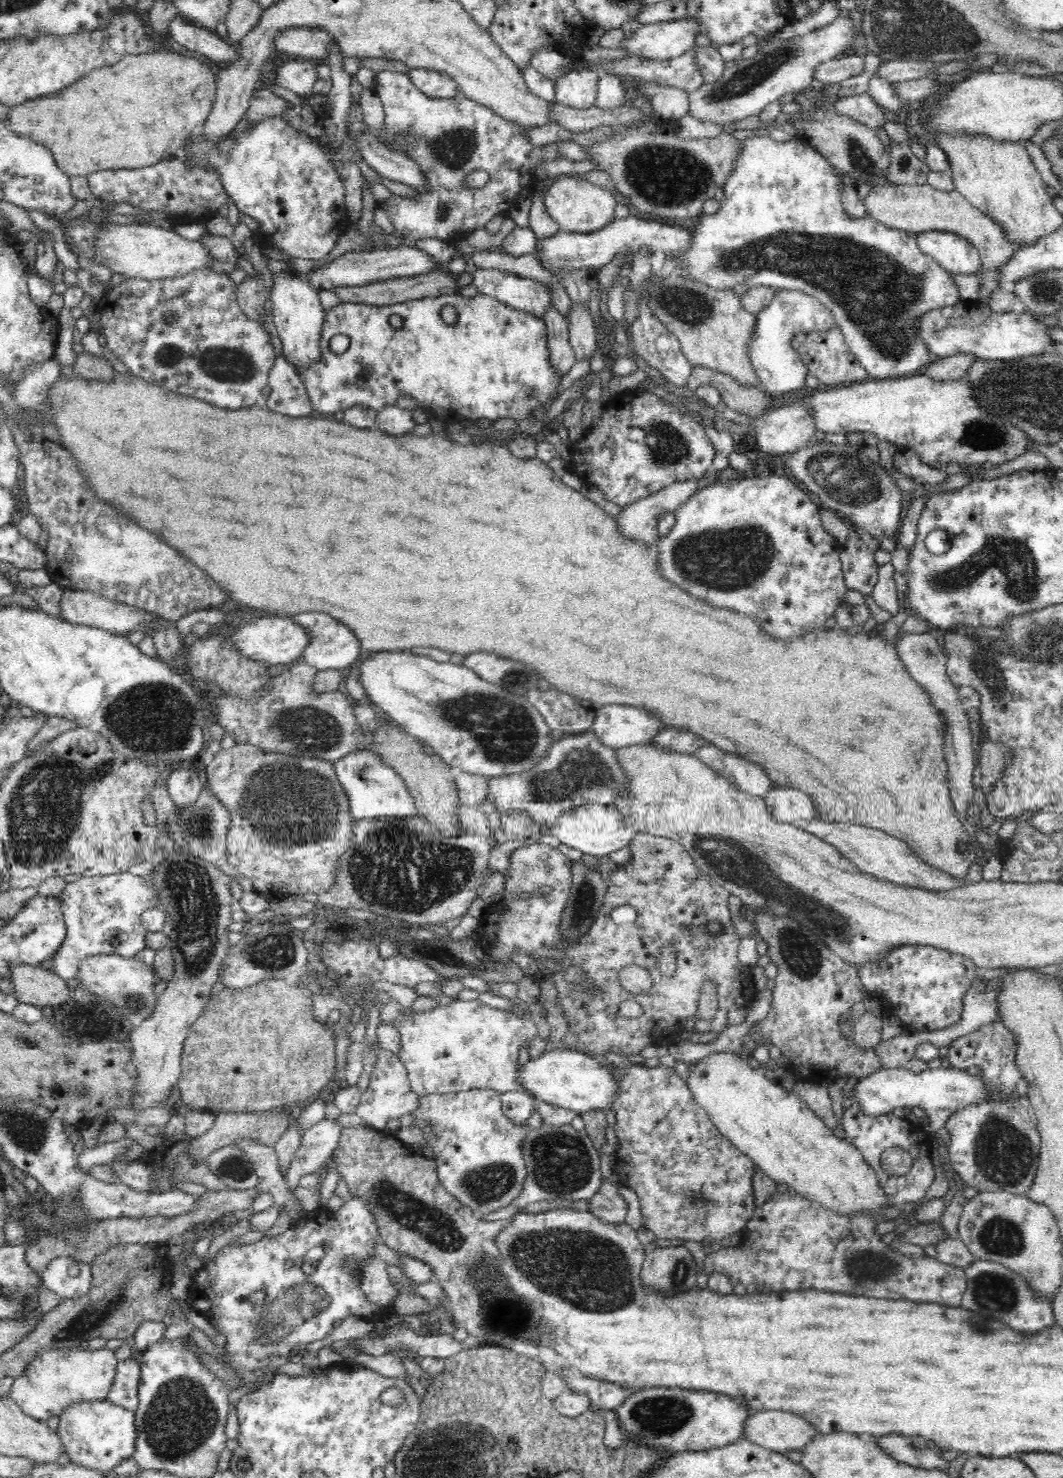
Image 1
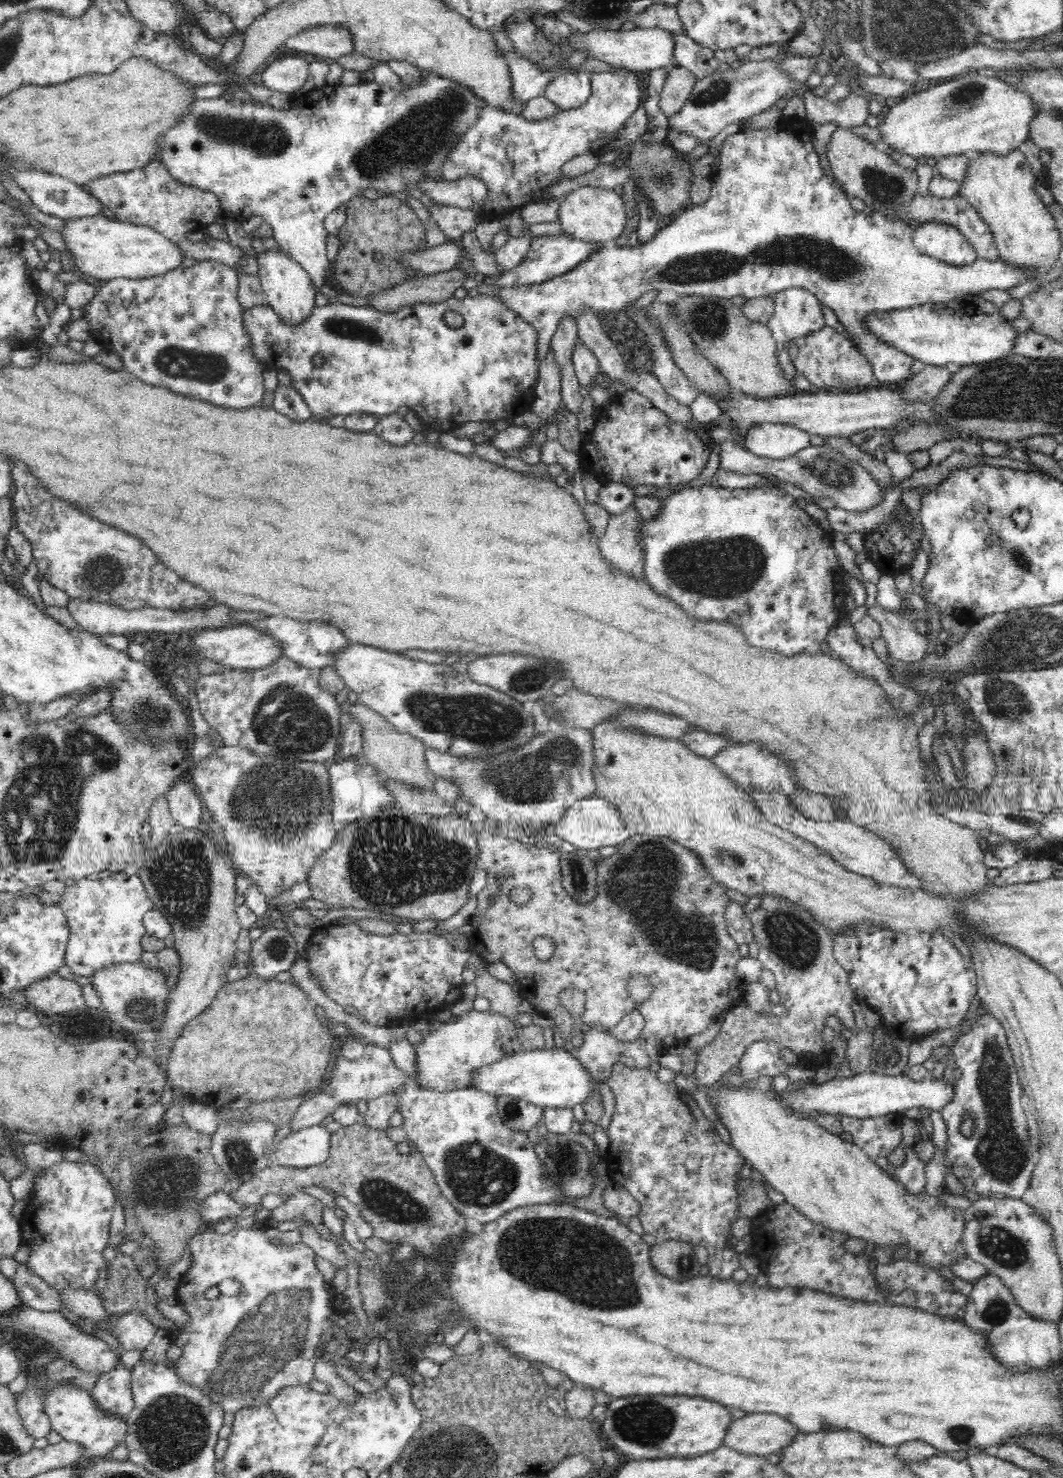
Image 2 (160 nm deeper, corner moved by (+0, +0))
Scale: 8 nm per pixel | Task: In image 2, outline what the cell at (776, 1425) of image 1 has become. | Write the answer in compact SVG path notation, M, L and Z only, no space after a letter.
M748 1413L728 1426L723 1444L744 1454L766 1455L787 1449L801 1433L778 1414Z

